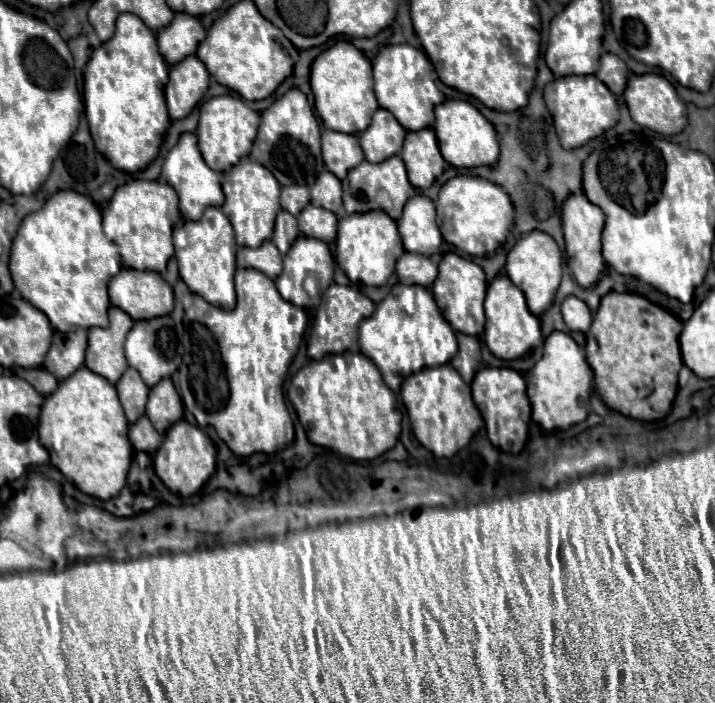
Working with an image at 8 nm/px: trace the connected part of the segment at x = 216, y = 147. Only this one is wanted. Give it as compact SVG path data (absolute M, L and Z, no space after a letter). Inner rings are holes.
M215 96L203 102L197 136L199 136L199 150L207 166L215 172L225 172L231 166L235 166L241 158L245 158L251 152L253 140L257 136L257 126L259 126L259 114L251 110L241 98Z

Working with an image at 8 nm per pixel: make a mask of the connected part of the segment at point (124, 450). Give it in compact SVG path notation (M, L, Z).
M79 368L79 372L71 374L63 380L53 394L49 394L43 402L39 416L39 442L51 454L51 464L61 470L61 474L73 482L81 492L89 496L97 496L101 500L109 500L121 492L125 486L125 478L131 466L131 442L127 440L129 422L123 416L123 408L119 404L115 386L103 380L103 376L91 372L89 368Z

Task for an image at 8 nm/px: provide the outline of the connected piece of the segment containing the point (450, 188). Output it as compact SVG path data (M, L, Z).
M455 176L443 184L437 200L437 216L443 238L471 256L491 256L509 236L513 204L501 186L479 176Z

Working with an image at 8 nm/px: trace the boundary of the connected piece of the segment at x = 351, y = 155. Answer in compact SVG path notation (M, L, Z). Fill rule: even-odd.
M325 130L321 136L321 148L323 148L323 162L329 172L333 172L337 178L343 180L347 172L363 162L363 152L359 146L359 140L351 134Z

